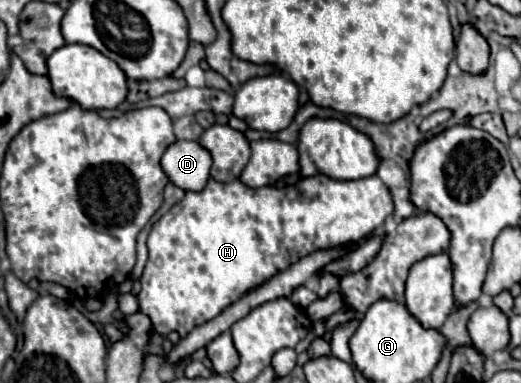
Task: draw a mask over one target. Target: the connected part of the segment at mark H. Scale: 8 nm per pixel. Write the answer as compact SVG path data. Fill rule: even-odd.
M318 173L282 189L252 189L242 185L240 179L230 183L208 179L208 185L202 191L186 191L184 199L154 223L148 235L148 251L152 251L152 257L148 257L140 279L140 311L152 319L156 333L168 335L170 331L178 331L180 337L186 337L196 325L214 319L228 305L242 299L244 293L260 287L270 277L294 265L304 257L304 249L306 255L310 255L318 249L358 243L392 213L392 195L378 175L356 181L338 181Z

